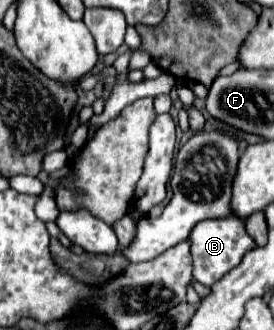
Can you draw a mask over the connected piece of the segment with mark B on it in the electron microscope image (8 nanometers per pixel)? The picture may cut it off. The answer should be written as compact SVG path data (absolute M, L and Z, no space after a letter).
M237 216L199 222L189 236L189 244L193 254L193 278L205 286L213 286L217 280L221 280L241 262L245 252L255 248L255 242L251 242L251 236L245 232L243 220Z

